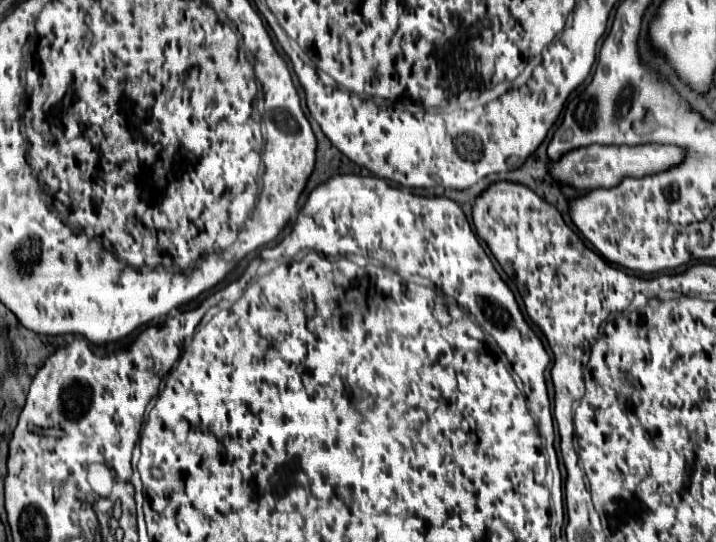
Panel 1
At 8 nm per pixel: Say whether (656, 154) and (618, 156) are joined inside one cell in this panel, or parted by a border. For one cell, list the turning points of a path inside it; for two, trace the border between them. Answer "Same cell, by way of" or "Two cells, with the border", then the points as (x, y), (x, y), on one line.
Same cell, by way of (637, 157)

